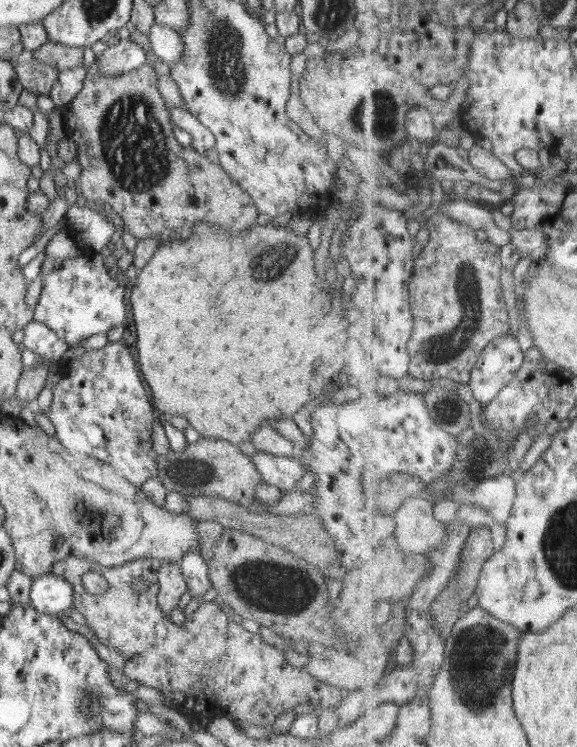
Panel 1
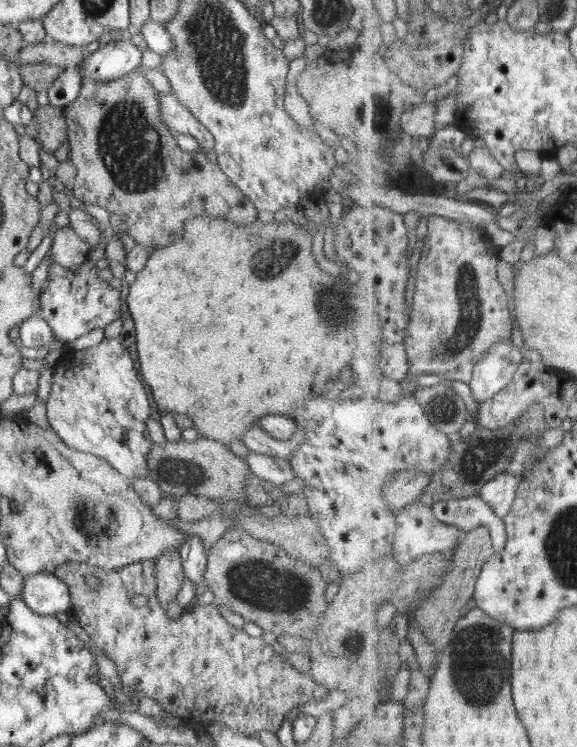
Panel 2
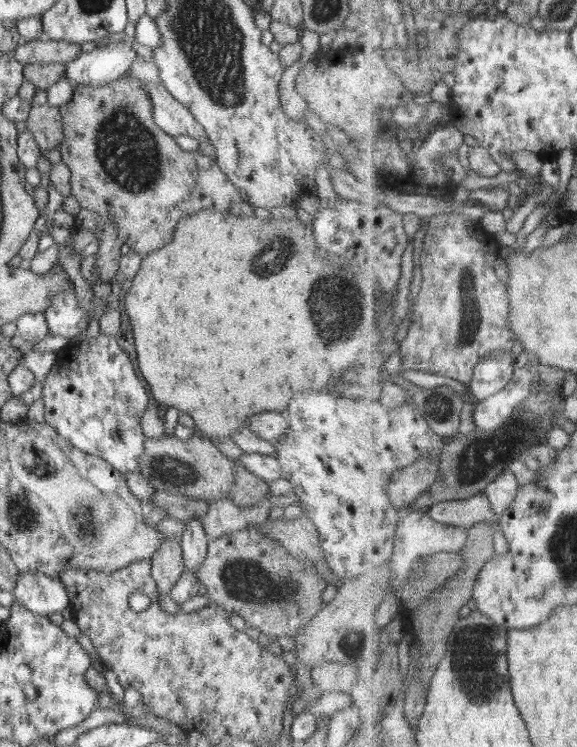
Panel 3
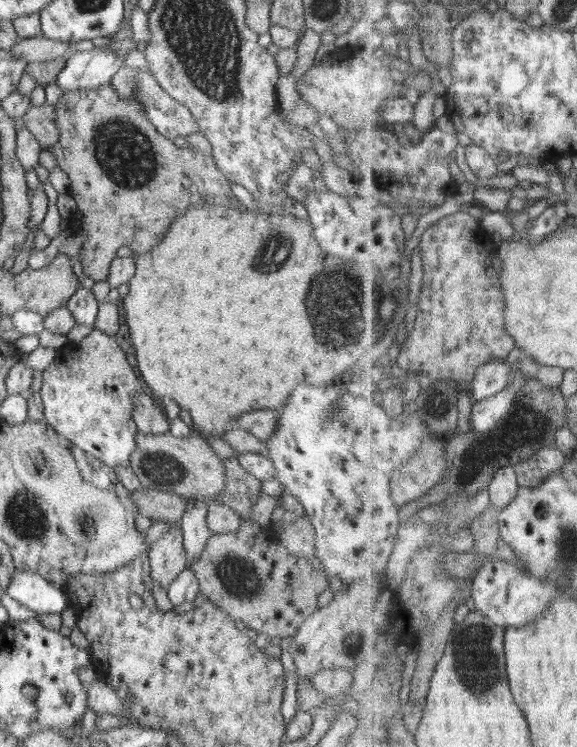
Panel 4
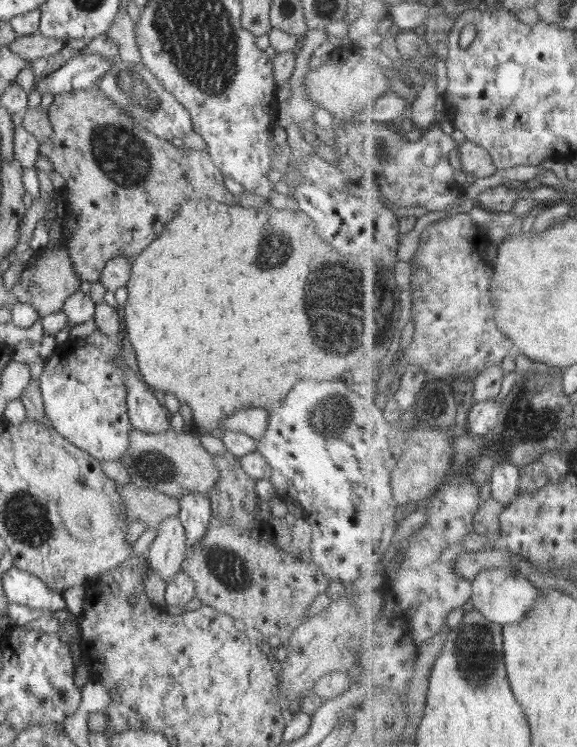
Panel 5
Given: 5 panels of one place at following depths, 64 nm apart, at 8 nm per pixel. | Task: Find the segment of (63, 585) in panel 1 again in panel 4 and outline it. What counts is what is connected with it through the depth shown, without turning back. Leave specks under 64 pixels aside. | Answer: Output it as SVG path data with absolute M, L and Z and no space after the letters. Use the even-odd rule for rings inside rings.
M16 569L10 580L5 592L36 614L55 615L70 606L64 587L57 587L36 573Z

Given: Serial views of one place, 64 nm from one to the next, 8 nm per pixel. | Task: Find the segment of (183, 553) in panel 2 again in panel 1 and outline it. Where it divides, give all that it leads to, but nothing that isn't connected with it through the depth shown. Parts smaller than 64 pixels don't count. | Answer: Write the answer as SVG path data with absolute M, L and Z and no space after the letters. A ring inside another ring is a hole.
M189 550L179 563L191 598L203 597L212 584L210 584L208 565L200 555L200 550Z

